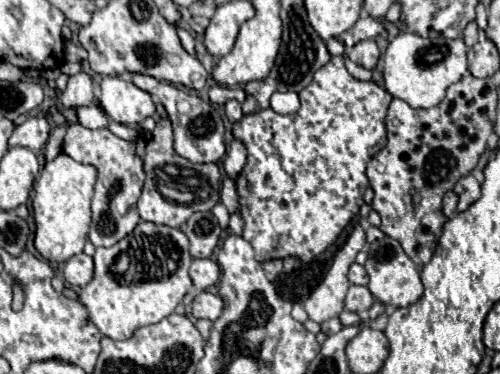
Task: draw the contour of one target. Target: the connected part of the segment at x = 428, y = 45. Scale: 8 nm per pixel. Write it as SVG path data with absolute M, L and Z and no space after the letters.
M402 32L390 40L384 52L384 86L386 90L412 108L432 108L444 96L450 84L458 82L468 70L466 44L462 38L422 38L414 32Z

